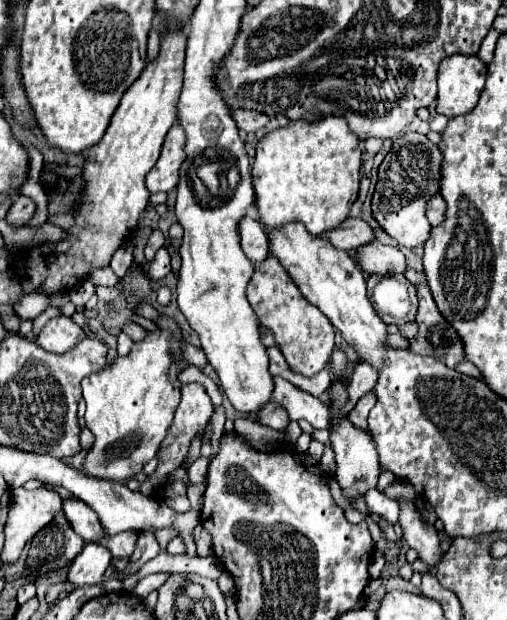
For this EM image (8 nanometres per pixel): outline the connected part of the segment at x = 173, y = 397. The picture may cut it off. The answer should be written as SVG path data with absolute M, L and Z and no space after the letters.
M159 315L153 323L159 333L147 331L147 337L141 343L133 343L125 357L117 357L111 365L105 365L101 371L87 375L81 381L83 399L87 403L87 427L95 435L95 445L85 459L87 475L125 483L157 455L159 445L167 435L181 399L177 375L189 361L183 357L183 335L177 321L169 315Z

